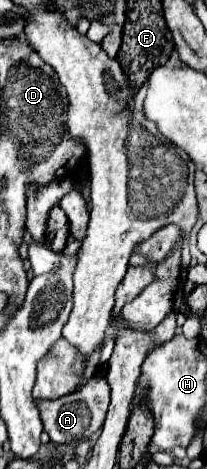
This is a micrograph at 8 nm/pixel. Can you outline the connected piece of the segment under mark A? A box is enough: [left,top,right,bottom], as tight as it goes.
[35,376,111,444]

